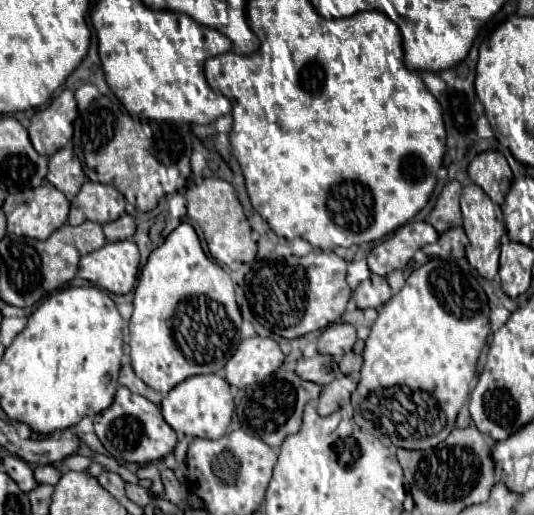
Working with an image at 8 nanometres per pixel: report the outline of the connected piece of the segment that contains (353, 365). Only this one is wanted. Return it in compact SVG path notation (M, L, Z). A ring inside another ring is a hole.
M348 352L342 356L342 360L340 360L340 372L342 374L352 374L352 372L358 372L360 368L362 368L362 356L360 354Z

